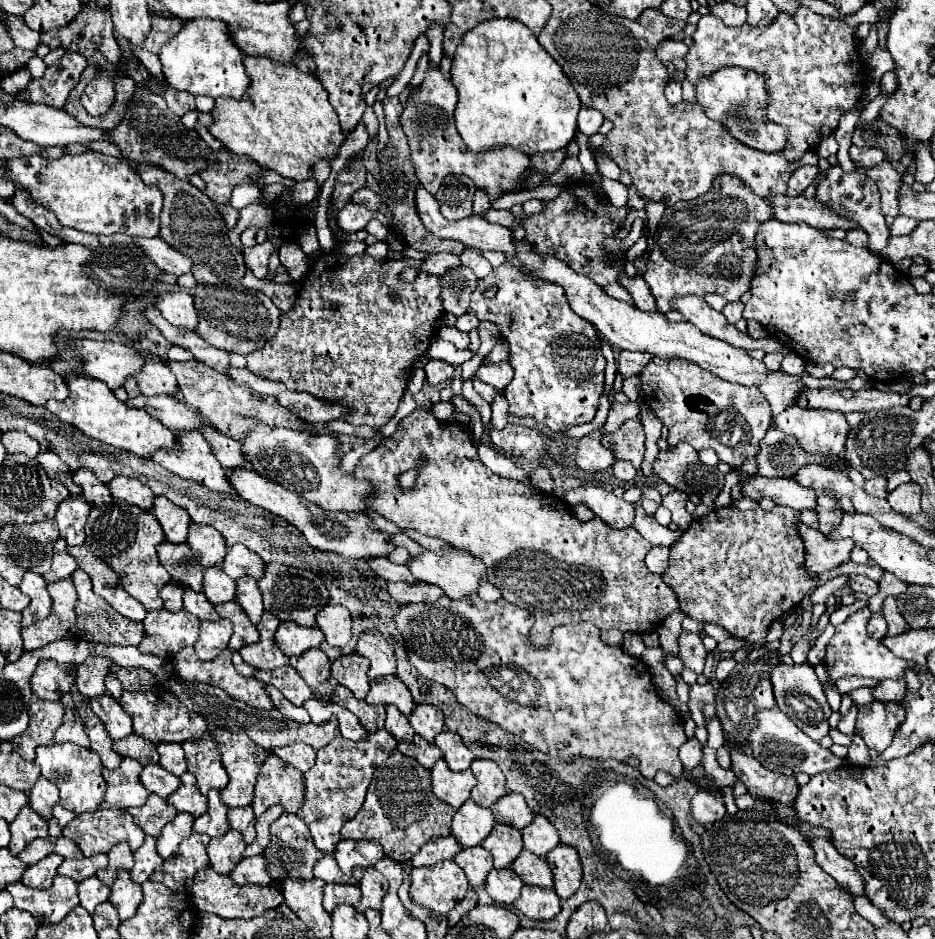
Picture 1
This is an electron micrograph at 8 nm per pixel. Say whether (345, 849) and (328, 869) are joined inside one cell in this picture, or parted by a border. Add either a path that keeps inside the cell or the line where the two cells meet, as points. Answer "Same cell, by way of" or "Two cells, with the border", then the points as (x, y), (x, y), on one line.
Two cells, with the border (333, 854), (340, 870), (345, 875), (351, 875), (357, 867), (365, 869)

